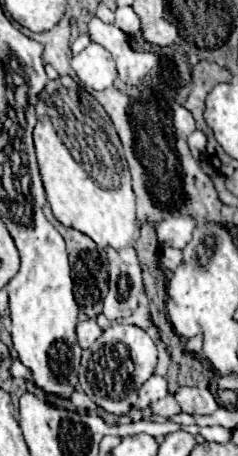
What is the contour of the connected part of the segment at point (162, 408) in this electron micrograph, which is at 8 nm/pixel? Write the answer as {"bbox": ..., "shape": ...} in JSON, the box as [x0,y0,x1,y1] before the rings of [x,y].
{"bbox":[152,396,182,418],"shape":[[[166,396],[166,398],[158,400],[158,402],[152,406],[152,414],[156,414],[156,416],[164,416],[164,418],[176,416],[176,414],[180,414],[180,412],[182,412],[182,410],[180,410],[178,402],[174,400],[174,396]]]}

